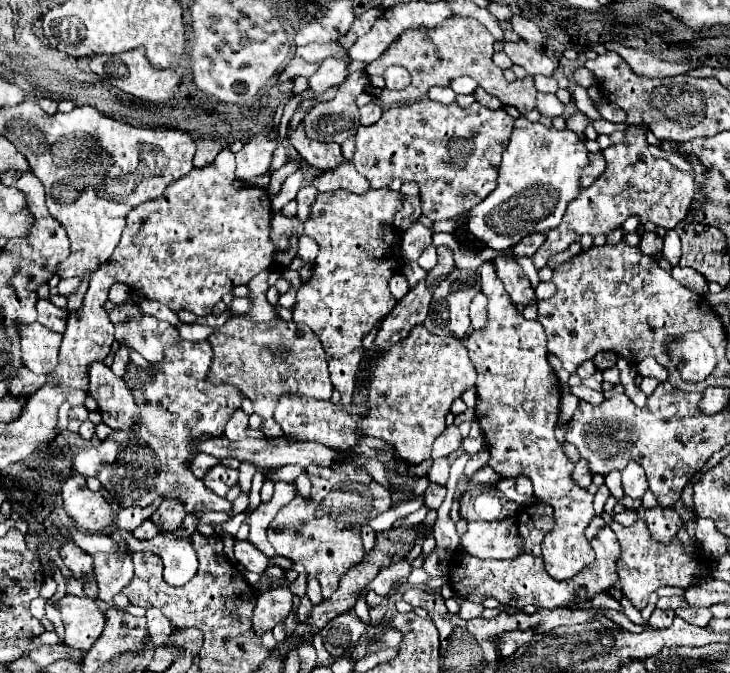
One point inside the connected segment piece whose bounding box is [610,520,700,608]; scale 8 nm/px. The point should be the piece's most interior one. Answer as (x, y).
(645, 565)

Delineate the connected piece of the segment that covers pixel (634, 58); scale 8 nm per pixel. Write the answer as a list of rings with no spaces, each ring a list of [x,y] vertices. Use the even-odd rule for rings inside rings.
[[[606,42],[606,48],[620,54],[630,64],[634,74],[642,74],[642,76],[648,76],[648,78],[680,76],[680,74],[686,74],[690,70],[690,66],[686,66],[686,64],[664,62],[664,60],[644,52],[644,50],[628,48],[628,46],[624,46],[624,42]]]

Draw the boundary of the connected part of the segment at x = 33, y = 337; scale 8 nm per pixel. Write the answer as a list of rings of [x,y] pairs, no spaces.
[[[22,324],[18,326],[22,338],[22,360],[24,366],[34,374],[50,374],[58,366],[62,334],[46,330],[42,324]]]

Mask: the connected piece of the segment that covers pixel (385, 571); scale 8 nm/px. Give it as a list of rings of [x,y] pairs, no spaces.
[[[405,559],[382,568],[379,574],[370,581],[361,591],[358,599],[365,598],[368,591],[384,591],[384,597],[390,592],[391,586],[400,578],[410,574],[412,566]]]

